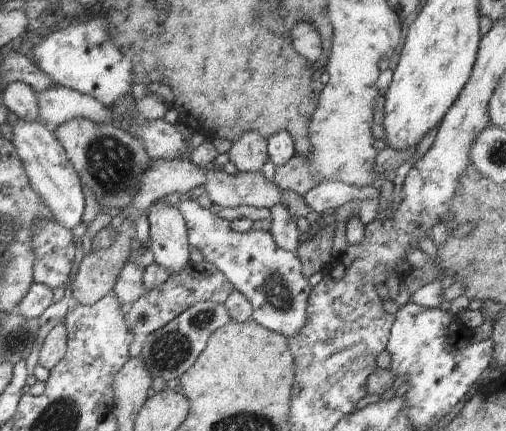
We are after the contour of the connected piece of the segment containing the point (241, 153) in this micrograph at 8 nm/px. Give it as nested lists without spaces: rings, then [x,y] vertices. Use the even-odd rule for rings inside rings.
[[[243,133],[229,151],[230,162],[239,173],[261,173],[268,162],[266,139],[259,133]]]

